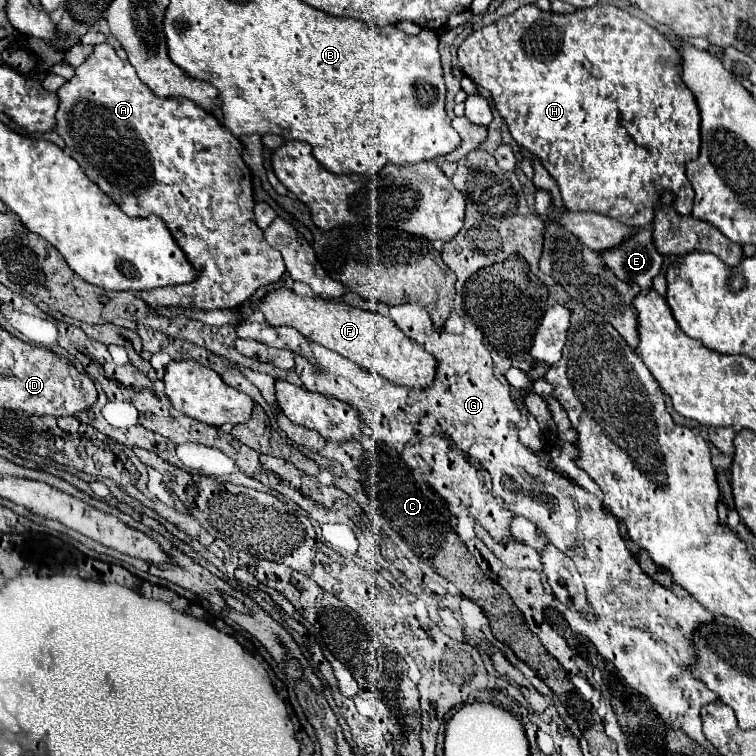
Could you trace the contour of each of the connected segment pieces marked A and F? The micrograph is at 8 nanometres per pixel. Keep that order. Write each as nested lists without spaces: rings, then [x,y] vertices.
[[[100,44],[100,46],[94,46],[94,52],[86,58],[86,62],[82,66],[76,68],[76,76],[72,80],[68,80],[68,84],[64,84],[60,90],[58,90],[58,96],[60,96],[60,108],[58,108],[58,114],[56,114],[56,132],[60,134],[60,138],[66,142],[66,148],[70,150],[70,156],[80,164],[80,168],[84,170],[84,174],[100,186],[100,190],[104,190],[118,206],[124,214],[128,216],[134,216],[134,214],[156,214],[158,218],[164,220],[164,224],[168,226],[168,230],[172,232],[174,240],[178,242],[178,246],[186,252],[190,264],[196,268],[198,274],[198,280],[194,280],[192,284],[184,284],[184,286],[170,286],[170,288],[156,288],[156,290],[148,290],[148,292],[142,292],[142,300],[152,304],[152,306],[180,306],[180,308],[202,308],[202,310],[218,310],[218,308],[234,308],[234,306],[240,306],[244,300],[248,300],[254,290],[258,290],[260,286],[268,286],[272,282],[278,282],[280,276],[286,272],[284,268],[284,262],[282,262],[282,256],[280,252],[272,250],[272,246],[268,246],[268,242],[264,240],[264,234],[262,230],[256,226],[256,220],[254,220],[254,198],[252,198],[252,176],[250,176],[250,170],[248,166],[244,164],[242,160],[242,144],[236,136],[232,136],[232,132],[224,130],[218,120],[214,120],[214,116],[210,112],[206,112],[204,108],[196,106],[192,100],[188,102],[186,98],[160,98],[156,96],[146,84],[142,84],[142,80],[138,78],[136,70],[128,64],[128,62],[122,62],[114,48],[110,44]]]
[[[288,288],[268,292],[258,310],[264,314],[270,326],[290,326],[298,330],[308,342],[322,344],[328,350],[352,360],[354,364],[370,370],[372,374],[408,388],[426,388],[434,382],[436,360],[414,340],[410,340],[392,320],[382,314],[354,308],[344,302],[330,302],[322,298],[308,298]]]

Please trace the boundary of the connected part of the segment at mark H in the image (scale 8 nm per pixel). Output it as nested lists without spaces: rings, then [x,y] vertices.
[[[534,4],[522,6],[510,16],[500,18],[494,24],[484,26],[478,32],[472,32],[464,42],[458,46],[458,62],[462,72],[480,88],[488,90],[492,94],[492,100],[496,104],[496,110],[508,124],[508,130],[512,138],[518,142],[518,146],[532,152],[542,166],[550,172],[550,176],[556,180],[564,206],[574,212],[598,212],[604,216],[610,216],[622,224],[644,228],[652,224],[654,218],[654,206],[660,202],[660,192],[670,190],[676,194],[676,202],[672,204],[678,214],[690,214],[692,202],[694,202],[694,190],[686,178],[686,162],[698,158],[700,150],[700,112],[694,102],[694,94],[684,86],[680,78],[680,68],[676,66],[676,50],[670,46],[668,38],[658,32],[656,28],[648,26],[640,18],[634,18],[626,14],[624,10],[610,6],[610,4],[596,4],[594,8],[576,10],[572,14],[554,14],[554,12],[542,12]]]

